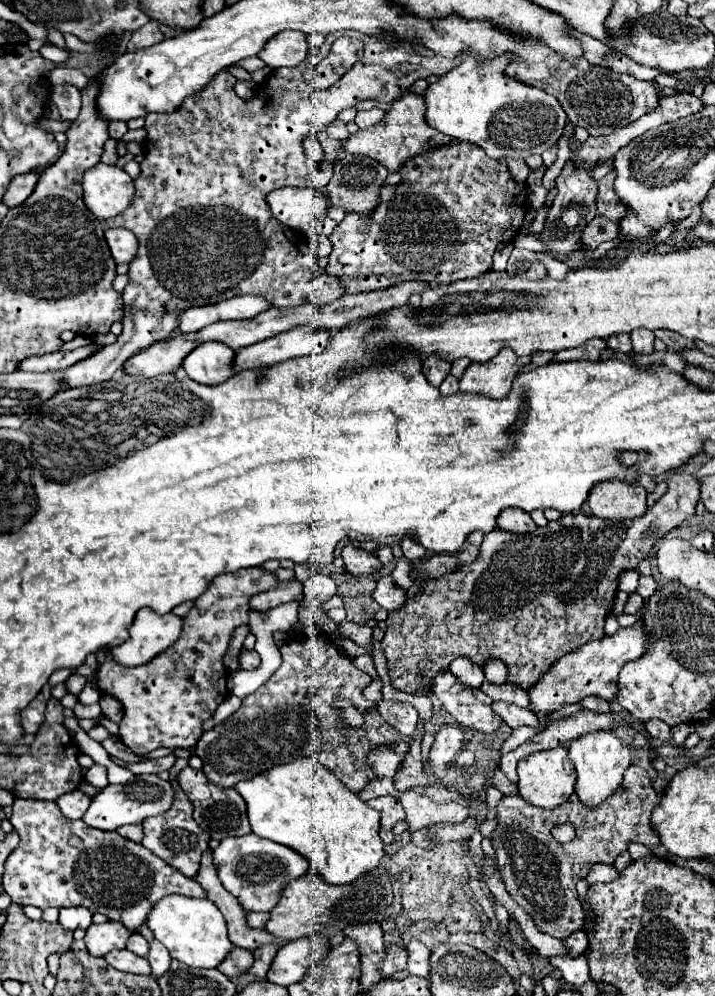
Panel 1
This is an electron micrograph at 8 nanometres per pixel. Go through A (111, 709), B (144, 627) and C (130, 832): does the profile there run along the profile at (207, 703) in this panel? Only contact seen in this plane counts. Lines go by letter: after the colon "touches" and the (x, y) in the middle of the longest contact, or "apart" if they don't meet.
A: touches (119, 703)
B: touches (153, 656)
C: apart

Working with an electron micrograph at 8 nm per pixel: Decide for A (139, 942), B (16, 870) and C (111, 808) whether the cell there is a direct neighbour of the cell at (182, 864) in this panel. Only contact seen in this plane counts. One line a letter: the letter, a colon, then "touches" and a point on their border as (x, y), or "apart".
A: apart
B: touches (166, 861)
C: touches (167, 808)

